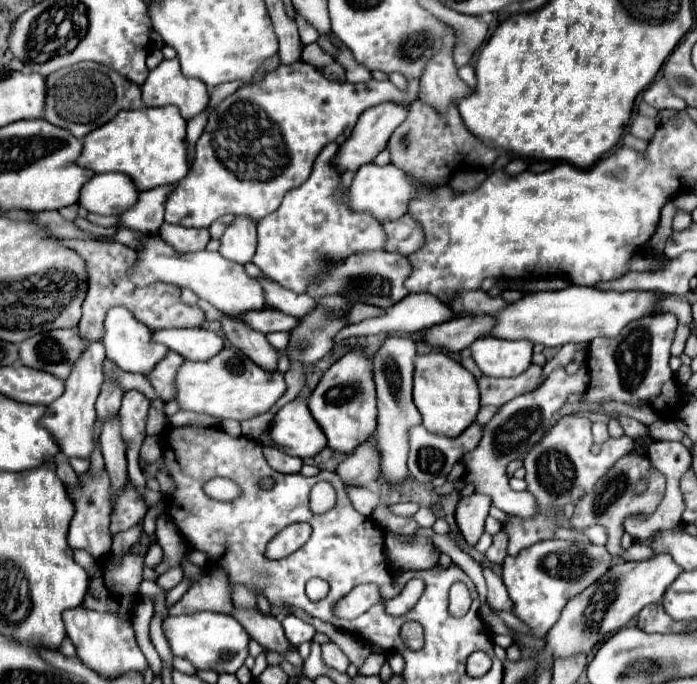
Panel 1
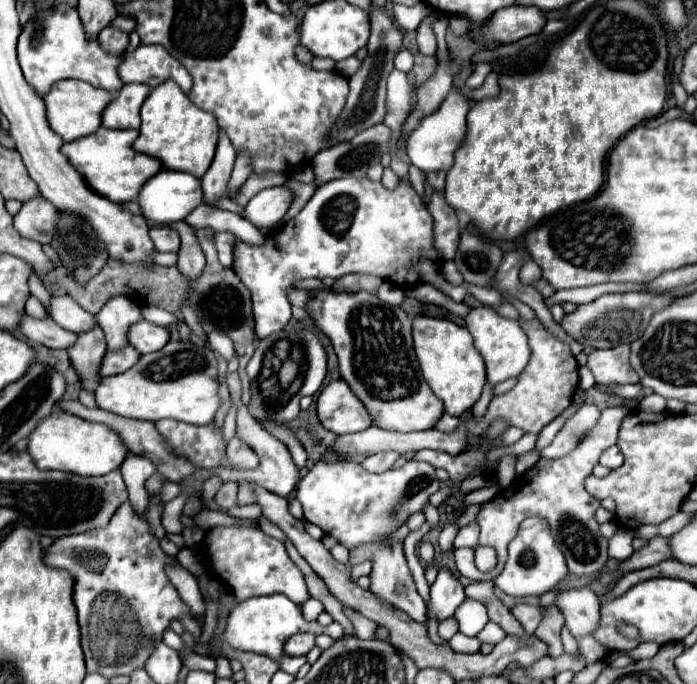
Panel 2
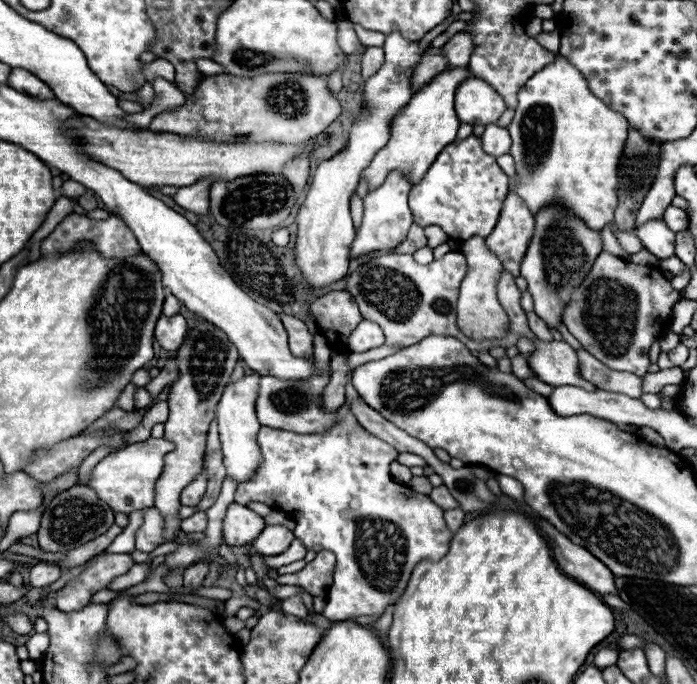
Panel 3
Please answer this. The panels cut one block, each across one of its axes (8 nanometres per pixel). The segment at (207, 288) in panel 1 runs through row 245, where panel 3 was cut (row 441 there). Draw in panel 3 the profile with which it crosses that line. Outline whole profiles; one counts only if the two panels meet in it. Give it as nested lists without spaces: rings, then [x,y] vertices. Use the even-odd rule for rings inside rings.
[[[148,438],[144,442],[130,444],[118,452],[108,454],[102,462],[98,462],[88,478],[88,488],[96,490],[98,498],[106,502],[114,512],[130,514],[134,510],[150,508],[154,502],[154,486],[156,478],[160,478],[164,470],[164,454],[172,450],[172,444],[166,438]]]

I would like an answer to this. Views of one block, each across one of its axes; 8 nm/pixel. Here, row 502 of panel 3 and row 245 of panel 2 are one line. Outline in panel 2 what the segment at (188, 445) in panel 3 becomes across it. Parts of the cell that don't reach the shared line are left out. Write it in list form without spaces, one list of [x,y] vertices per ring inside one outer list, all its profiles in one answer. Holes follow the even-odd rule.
[[[152,228],[152,242],[158,252],[178,252],[180,250],[180,236],[174,228]]]

